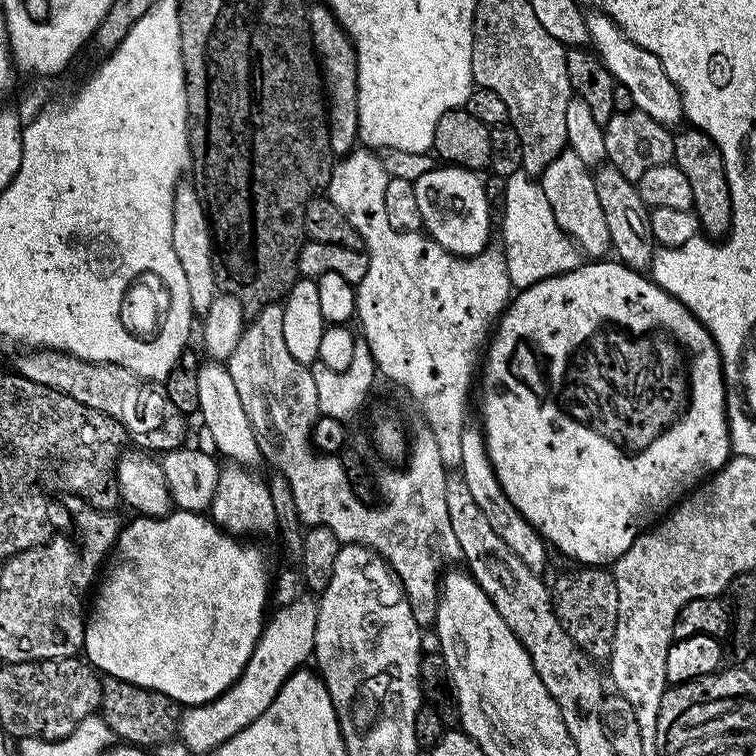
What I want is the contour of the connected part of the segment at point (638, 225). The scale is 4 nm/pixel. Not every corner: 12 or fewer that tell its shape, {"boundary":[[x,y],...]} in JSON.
{"boundary":[[607,162],[594,190],[619,263],[647,273],[657,243],[639,187]]}

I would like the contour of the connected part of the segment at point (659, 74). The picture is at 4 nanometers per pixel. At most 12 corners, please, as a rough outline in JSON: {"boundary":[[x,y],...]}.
{"boundary":[[604,12],[585,15],[588,38],[635,111],[685,119],[662,62]]}

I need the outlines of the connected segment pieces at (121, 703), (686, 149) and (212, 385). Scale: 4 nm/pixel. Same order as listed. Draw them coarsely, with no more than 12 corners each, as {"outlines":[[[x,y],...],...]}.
{"outlines":[[[101,683],[99,715],[117,741],[177,739],[182,708],[158,690]],[[700,128],[673,135],[673,161],[690,182],[703,235],[732,226],[718,146]],[[201,363],[198,416],[211,447],[241,466],[260,444],[223,363]]]}

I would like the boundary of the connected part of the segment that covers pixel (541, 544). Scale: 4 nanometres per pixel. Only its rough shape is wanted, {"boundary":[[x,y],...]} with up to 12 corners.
{"boundary":[[479,427],[462,430],[458,475],[498,538],[543,573],[549,545],[506,498]]}

